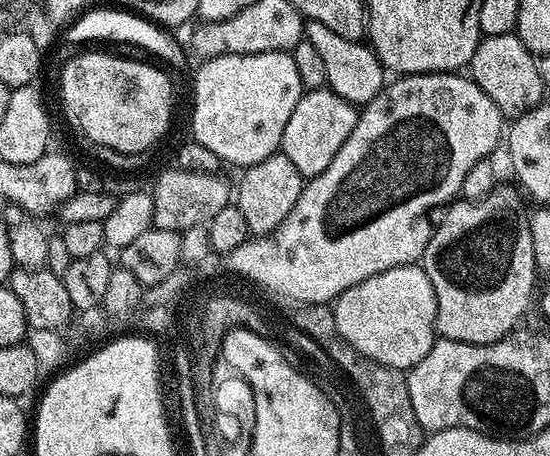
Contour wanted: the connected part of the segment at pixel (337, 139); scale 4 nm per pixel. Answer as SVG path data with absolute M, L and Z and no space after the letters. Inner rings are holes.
M327 87L302 92L299 103L295 103L295 111L291 111L291 119L287 119L287 127L283 127L280 152L295 163L302 178L308 179L327 171L331 159L335 159L335 151L347 143L347 135L351 135L355 127L358 112L358 106L335 95Z

